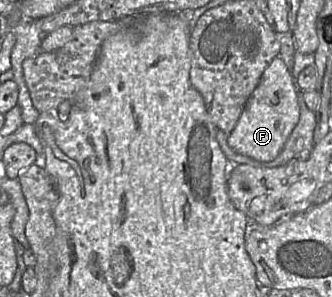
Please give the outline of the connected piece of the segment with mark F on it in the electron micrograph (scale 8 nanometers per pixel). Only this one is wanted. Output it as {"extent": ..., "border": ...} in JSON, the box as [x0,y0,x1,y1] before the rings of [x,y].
{"extent":[228,56,300,162],"border":[[[278,56],[264,70],[261,79],[248,99],[234,129],[228,134],[229,147],[259,162],[275,159],[300,118],[298,93],[293,76]]]}

